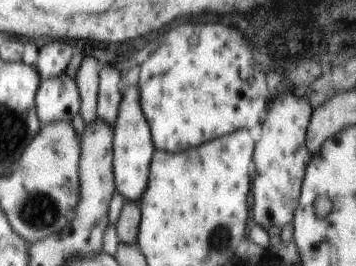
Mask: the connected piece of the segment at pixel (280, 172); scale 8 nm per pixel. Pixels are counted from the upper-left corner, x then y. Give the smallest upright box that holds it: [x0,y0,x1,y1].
[253,92,313,234]

